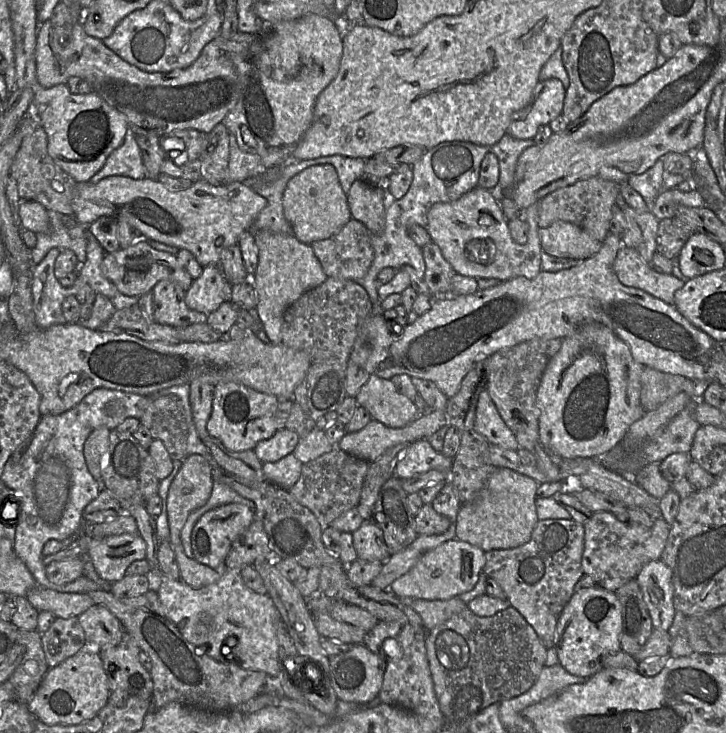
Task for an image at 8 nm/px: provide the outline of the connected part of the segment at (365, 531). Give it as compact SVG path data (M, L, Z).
M371 520L353 533L353 544L358 560L384 563L391 556L382 529Z

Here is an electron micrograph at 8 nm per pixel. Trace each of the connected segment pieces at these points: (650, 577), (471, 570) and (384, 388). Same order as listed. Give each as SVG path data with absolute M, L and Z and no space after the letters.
M660 559L651 561L640 570L635 580L642 591L654 629L668 632L676 612L671 569Z
M455 538L423 553L417 564L395 580L389 590L399 598L448 600L472 590L484 565L485 552L482 549Z
M374 374L369 376L355 400L370 413L372 420L389 428L402 428L415 421L422 412L412 400L400 394L390 380Z

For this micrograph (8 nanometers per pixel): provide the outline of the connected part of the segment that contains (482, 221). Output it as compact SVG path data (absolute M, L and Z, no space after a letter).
M476 187L455 201L435 203L429 208L427 219L426 229L432 241L439 246L446 261L458 274L475 279L494 278L503 282L519 276L533 278L541 271L542 247L538 234L540 228L538 203L530 205L523 211L523 219L528 225L528 240L523 245L516 243L510 235L508 220L500 207L497 191Z

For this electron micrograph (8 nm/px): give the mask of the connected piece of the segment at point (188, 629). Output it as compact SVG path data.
M223 569L216 583L202 589L193 589L181 579L173 580L161 574L157 594L165 608L165 615L196 648L203 648L211 658L222 663L233 663L246 670L263 671L273 679L280 676L282 660L277 639L277 623L282 618L268 594L257 593L245 585L240 570Z

